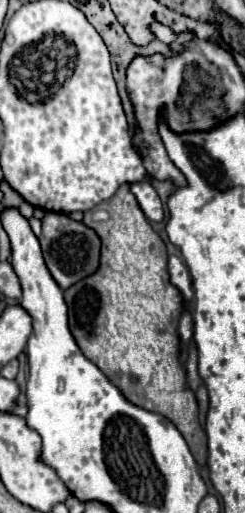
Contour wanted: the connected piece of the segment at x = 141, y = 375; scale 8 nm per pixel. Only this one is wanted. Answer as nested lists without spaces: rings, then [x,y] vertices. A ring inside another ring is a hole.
[[[127,183],[121,185],[111,199],[103,201],[95,209],[85,211],[83,223],[91,227],[101,239],[101,261],[99,261],[99,269],[93,275],[81,279],[79,283],[71,285],[65,291],[65,303],[69,307],[69,329],[77,345],[81,347],[83,355],[87,355],[87,359],[91,359],[103,371],[103,375],[123,393],[127,401],[131,401],[133,405],[145,411],[159,413],[167,417],[171,423],[175,423],[175,427],[187,439],[187,445],[191,453],[195,455],[197,465],[203,467],[207,461],[207,435],[197,421],[197,401],[195,401],[195,395],[187,387],[185,369],[179,363],[177,323],[179,323],[183,305],[181,305],[179,291],[175,291],[175,287],[171,287],[169,283],[165,243],[151,229],[149,221],[145,219]],[[97,209],[107,211],[109,219],[95,221],[93,213]]]

